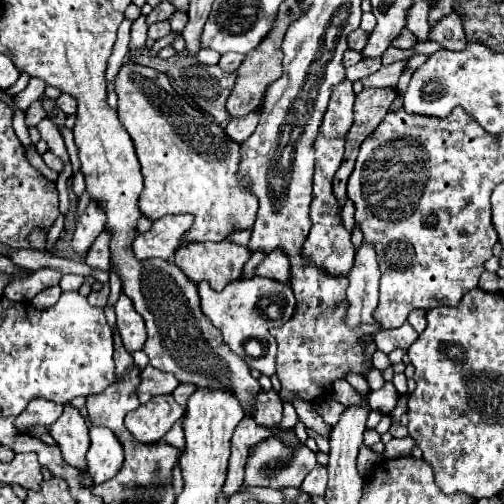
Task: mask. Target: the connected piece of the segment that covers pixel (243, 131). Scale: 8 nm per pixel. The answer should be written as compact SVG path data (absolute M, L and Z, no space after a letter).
M259 110L251 112L251 114L245 116L245 118L229 120L225 132L227 132L233 140L237 140L237 142L245 142L245 140L255 132L257 124L259 124Z

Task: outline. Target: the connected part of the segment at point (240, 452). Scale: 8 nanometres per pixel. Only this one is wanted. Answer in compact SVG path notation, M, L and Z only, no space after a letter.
M245 416L231 438L231 458L229 458L229 470L227 470L227 480L223 490L227 494L235 494L239 492L241 484L243 484L243 468L245 468L245 460L249 454L249 448L265 438L271 436L271 428L259 426L253 418Z

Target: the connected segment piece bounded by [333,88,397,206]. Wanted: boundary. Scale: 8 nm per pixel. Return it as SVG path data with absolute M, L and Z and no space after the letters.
M363 88L359 94L355 94L355 122L347 134L345 156L343 156L341 168L337 170L335 180L333 180L333 192L335 192L337 200L341 202L341 206L347 200L345 186L347 186L349 174L353 172L359 146L383 122L385 114L389 110L389 104L395 98L397 98L397 92L393 88Z

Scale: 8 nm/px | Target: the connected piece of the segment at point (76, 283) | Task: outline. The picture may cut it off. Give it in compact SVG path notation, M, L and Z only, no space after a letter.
M65 274L59 286L61 286L61 290L79 290L83 282L85 282L83 276L77 276L77 274Z

